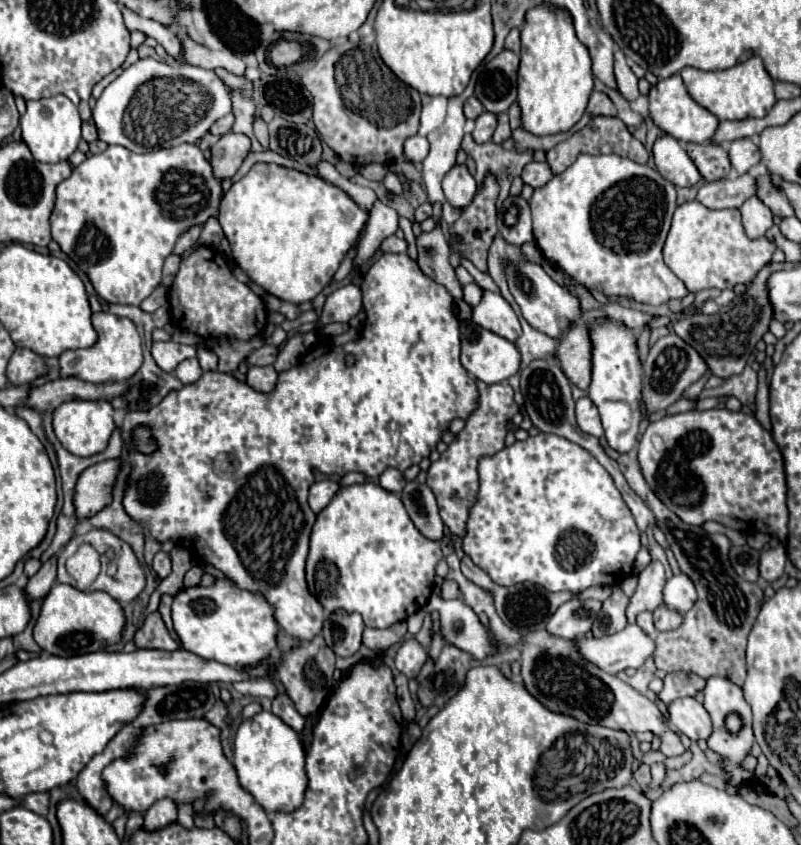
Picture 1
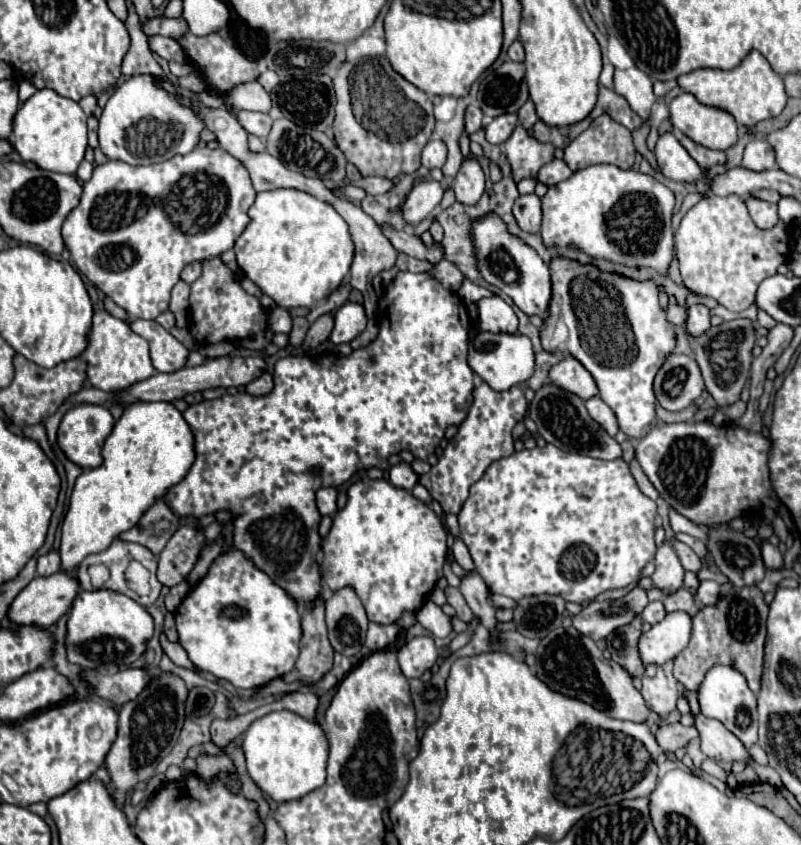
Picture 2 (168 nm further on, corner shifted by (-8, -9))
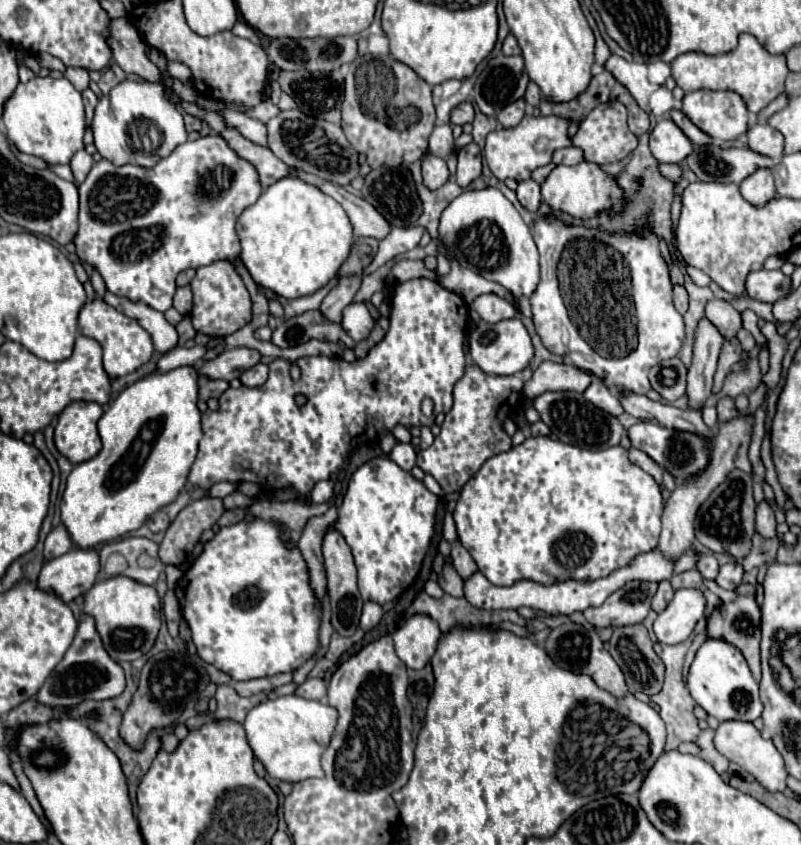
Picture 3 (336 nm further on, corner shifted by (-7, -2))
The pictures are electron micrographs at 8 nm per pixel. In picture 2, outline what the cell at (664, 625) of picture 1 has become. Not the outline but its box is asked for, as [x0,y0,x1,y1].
[663,587,699,615]

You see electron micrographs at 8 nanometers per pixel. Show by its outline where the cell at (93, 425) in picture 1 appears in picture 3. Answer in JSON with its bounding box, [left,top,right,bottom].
[54,402,102,464]

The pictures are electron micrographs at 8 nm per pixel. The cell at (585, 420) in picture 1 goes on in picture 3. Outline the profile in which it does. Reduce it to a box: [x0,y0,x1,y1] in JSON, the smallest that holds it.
[584,380,624,416]

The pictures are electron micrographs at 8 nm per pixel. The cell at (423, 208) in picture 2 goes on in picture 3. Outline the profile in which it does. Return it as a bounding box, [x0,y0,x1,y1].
[422,154,448,190]

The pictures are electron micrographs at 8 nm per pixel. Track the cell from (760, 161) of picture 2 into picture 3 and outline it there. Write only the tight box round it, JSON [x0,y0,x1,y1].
[748,124,784,160]

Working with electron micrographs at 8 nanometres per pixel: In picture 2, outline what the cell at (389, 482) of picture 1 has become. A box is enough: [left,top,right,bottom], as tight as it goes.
[389,463,419,489]

